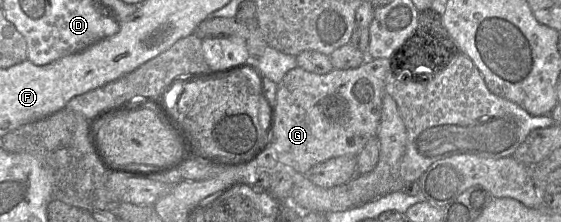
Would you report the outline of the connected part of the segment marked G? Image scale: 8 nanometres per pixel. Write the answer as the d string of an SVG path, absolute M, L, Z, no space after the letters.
M367 59L361 66L355 69L340 70L334 69L324 75L314 74L303 70L300 67L296 67L288 71L276 87L276 121L274 129L274 146L273 150L275 157L279 164L283 164L293 168L296 172L305 175L307 171L313 166L327 161L331 158L340 156L356 156L366 145L366 143L376 138L377 130L379 127L381 112L382 112L382 100L385 93L389 92L389 82L391 80L391 73L388 70L389 59Z

